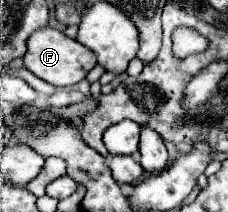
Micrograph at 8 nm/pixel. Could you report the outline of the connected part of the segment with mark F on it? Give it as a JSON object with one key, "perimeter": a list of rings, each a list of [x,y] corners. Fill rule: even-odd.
{"perimeter":[[[44,26],[28,38],[28,52],[24,54],[24,66],[38,78],[50,82],[52,86],[72,86],[86,78],[86,74],[96,66],[96,54],[82,46],[78,40],[64,36],[60,30]]]}

